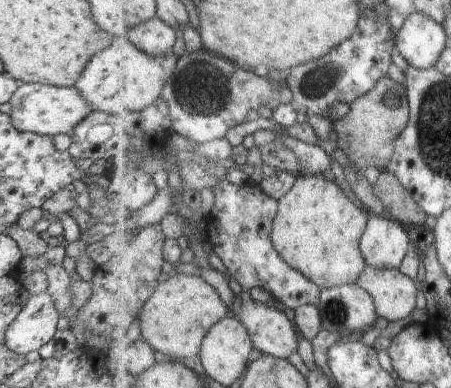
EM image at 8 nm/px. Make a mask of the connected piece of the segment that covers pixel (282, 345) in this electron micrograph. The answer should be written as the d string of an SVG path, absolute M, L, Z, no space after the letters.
M242 291L233 315L242 318L253 333L257 349L276 357L292 357L300 349L300 329L282 309L254 301L250 292Z

